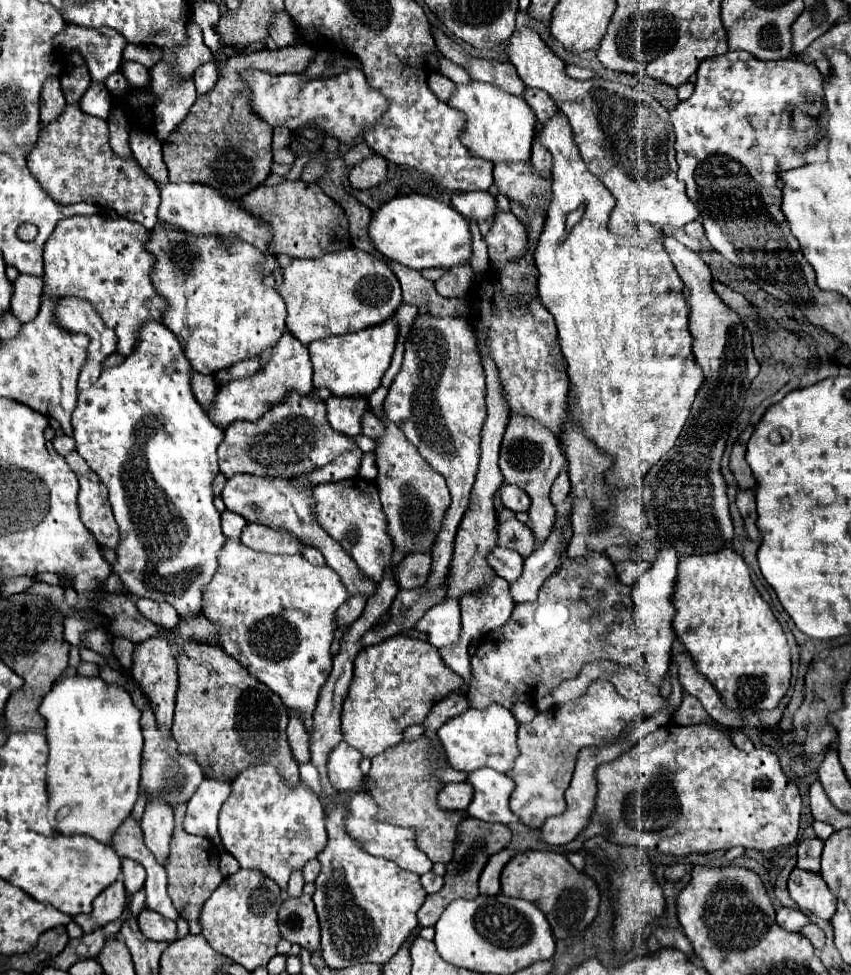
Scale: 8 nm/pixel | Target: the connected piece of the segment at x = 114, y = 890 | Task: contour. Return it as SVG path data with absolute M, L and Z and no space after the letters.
M117 879L93 901L93 911L89 915L77 915L73 917L73 921L83 929L83 933L95 931L105 923L117 921L125 909L125 903L127 903L127 893L123 881Z

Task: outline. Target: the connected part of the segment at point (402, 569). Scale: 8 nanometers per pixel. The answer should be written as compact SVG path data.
M415 553L407 555L401 565L397 565L397 585L401 589L415 589L423 587L431 573L431 555L429 553Z

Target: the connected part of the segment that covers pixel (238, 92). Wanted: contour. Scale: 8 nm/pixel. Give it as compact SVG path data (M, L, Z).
M293 45L293 47L283 47L277 51L255 51L255 53L237 53L231 55L219 75L217 85L213 91L199 95L195 105L189 109L189 115L175 127L175 131L163 141L163 161L169 169L169 181L171 183L201 183L209 185L217 191L221 191L227 199L241 199L245 197L251 189L259 187L265 183L265 179L271 173L271 137L273 137L273 127L255 115L251 109L251 89L243 81L241 73L247 69L257 69L257 71L267 71L273 75L281 73L303 73L305 67L311 63L315 57L315 51L307 45Z

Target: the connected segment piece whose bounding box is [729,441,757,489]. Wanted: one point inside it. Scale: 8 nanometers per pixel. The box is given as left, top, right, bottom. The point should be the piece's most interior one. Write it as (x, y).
(738, 465)

